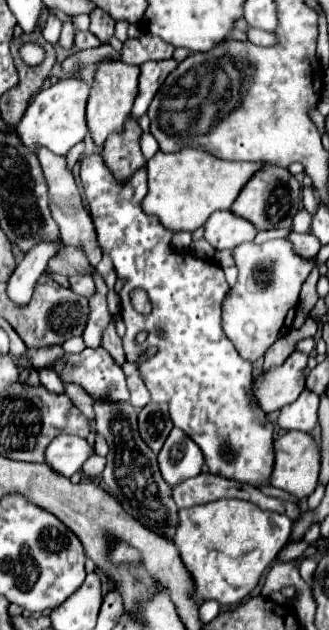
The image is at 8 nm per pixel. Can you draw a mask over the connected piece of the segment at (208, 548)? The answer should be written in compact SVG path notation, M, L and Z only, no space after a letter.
M238 498L192 506L190 510L180 510L178 516L180 522L174 542L194 578L194 598L198 602L218 600L220 604L238 604L246 598L256 588L262 572L284 548L292 530L292 520L284 514L262 510Z

